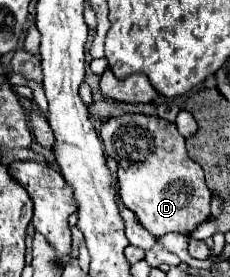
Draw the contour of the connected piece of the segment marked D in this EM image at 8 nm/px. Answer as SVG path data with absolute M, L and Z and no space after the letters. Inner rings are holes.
M121 115L103 123L101 141L105 153L119 163L119 183L121 183L121 199L127 209L131 209L141 225L153 235L165 235L171 231L191 235L203 221L209 219L209 199L211 193L203 179L203 169L195 163L185 149L185 137L175 129L175 123L167 123L161 117L153 115Z

